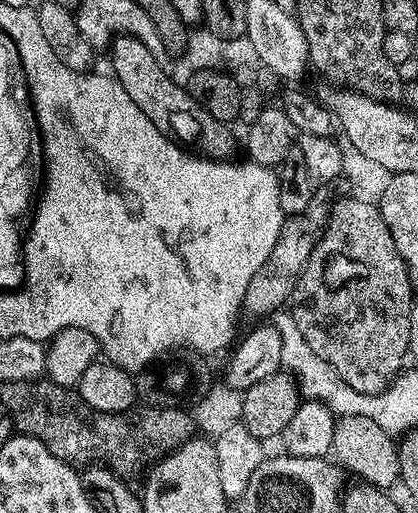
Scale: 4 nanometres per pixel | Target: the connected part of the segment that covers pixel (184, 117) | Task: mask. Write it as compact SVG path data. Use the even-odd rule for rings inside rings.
M118 35L108 48L107 54L113 62L112 78L123 85L127 97L147 113L147 121L159 129L159 133L168 135L170 139L181 145L190 145L189 143L198 143L200 154L214 161L225 161L230 158L229 150L233 147L233 139L229 136L230 128L219 122L207 109L203 109L197 102L189 96L188 90L181 87L160 67L158 56L130 35Z

